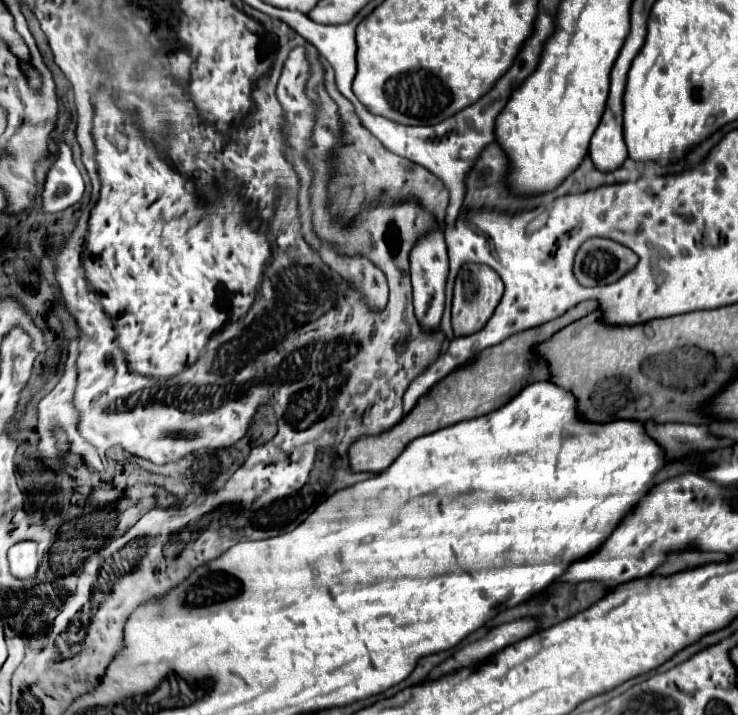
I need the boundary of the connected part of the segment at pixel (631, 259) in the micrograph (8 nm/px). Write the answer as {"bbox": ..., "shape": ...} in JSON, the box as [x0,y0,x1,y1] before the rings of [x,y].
{"bbox":[573,237,637,287],"shape":[[[593,237],[579,247],[573,263],[573,275],[583,287],[609,285],[621,279],[635,265],[637,255],[631,249],[611,239]]]}

